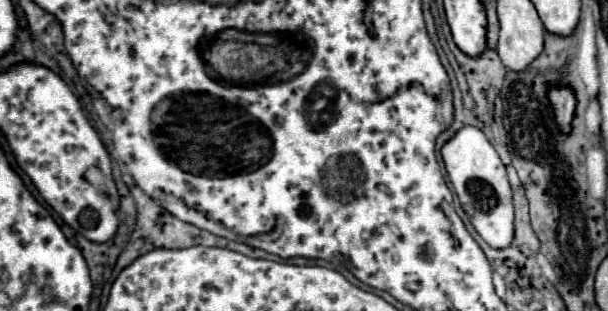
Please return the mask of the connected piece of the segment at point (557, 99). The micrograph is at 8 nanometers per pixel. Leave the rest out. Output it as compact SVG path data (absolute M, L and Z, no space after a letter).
M551 88L549 90L549 100L555 108L555 122L559 124L561 132L569 132L571 128L571 120L573 120L573 112L575 112L575 96L569 88Z

